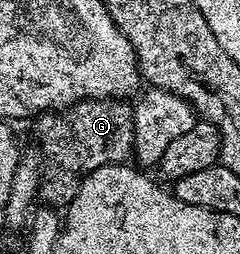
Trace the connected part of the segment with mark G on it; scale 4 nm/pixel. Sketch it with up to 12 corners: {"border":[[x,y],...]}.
{"border":[[81,100],[45,115],[40,196],[68,205],[88,173],[125,163],[134,108]]}

